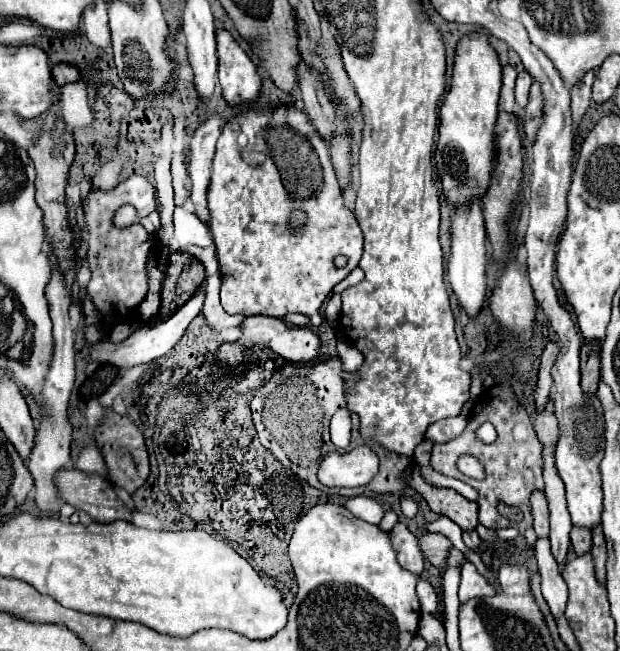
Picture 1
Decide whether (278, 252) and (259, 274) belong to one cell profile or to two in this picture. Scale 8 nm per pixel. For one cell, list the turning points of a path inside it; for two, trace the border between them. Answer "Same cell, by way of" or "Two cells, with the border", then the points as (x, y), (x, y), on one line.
Same cell, by way of (267, 262)

